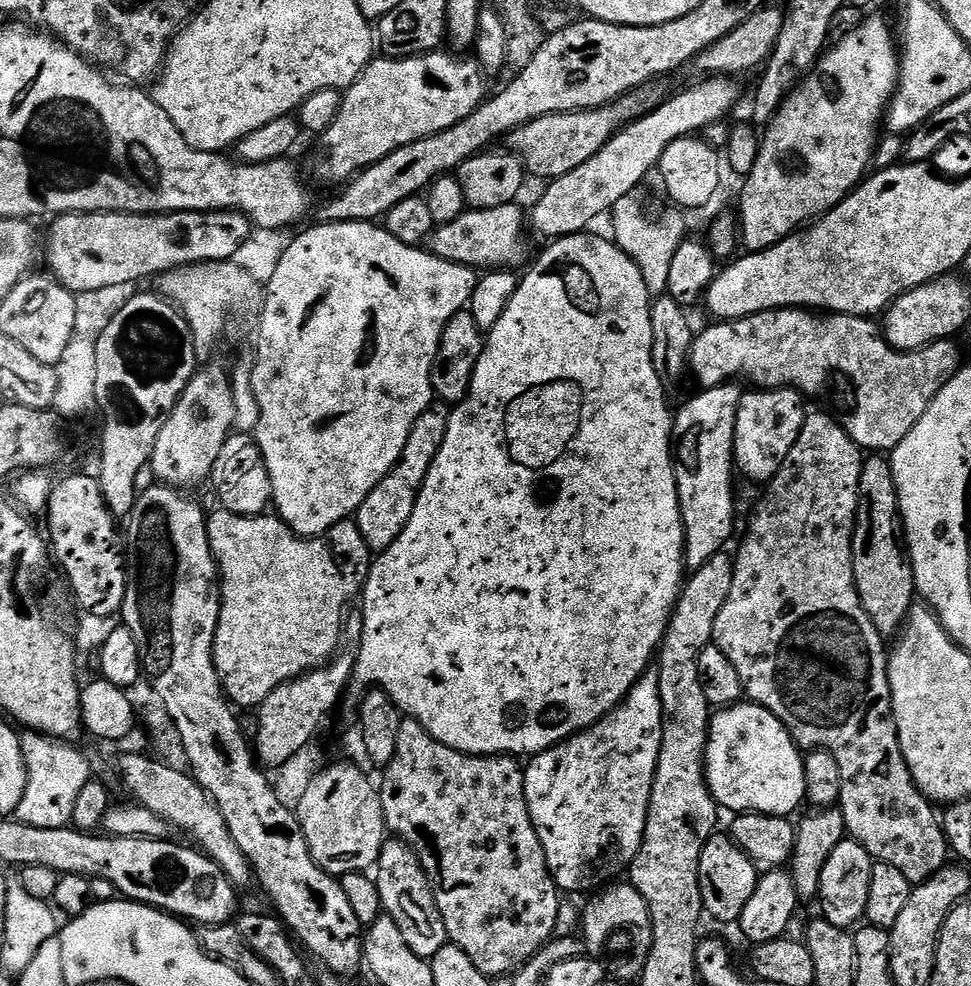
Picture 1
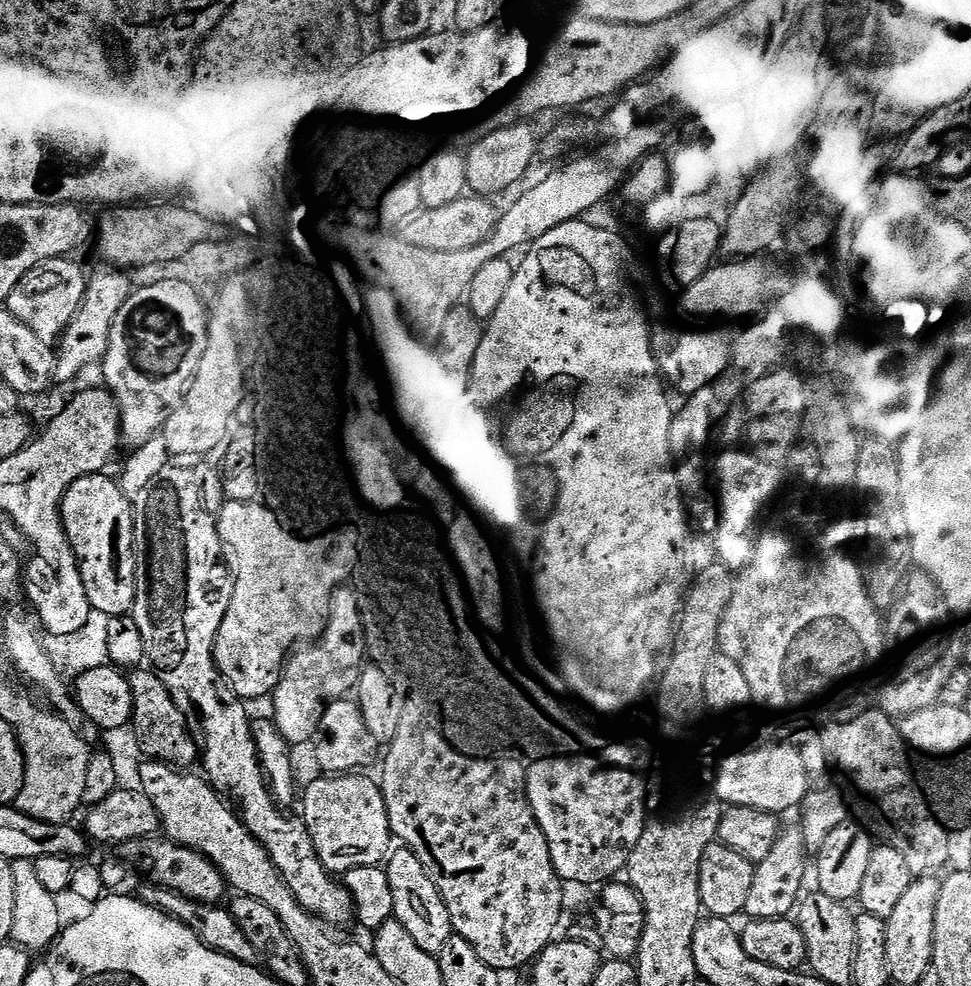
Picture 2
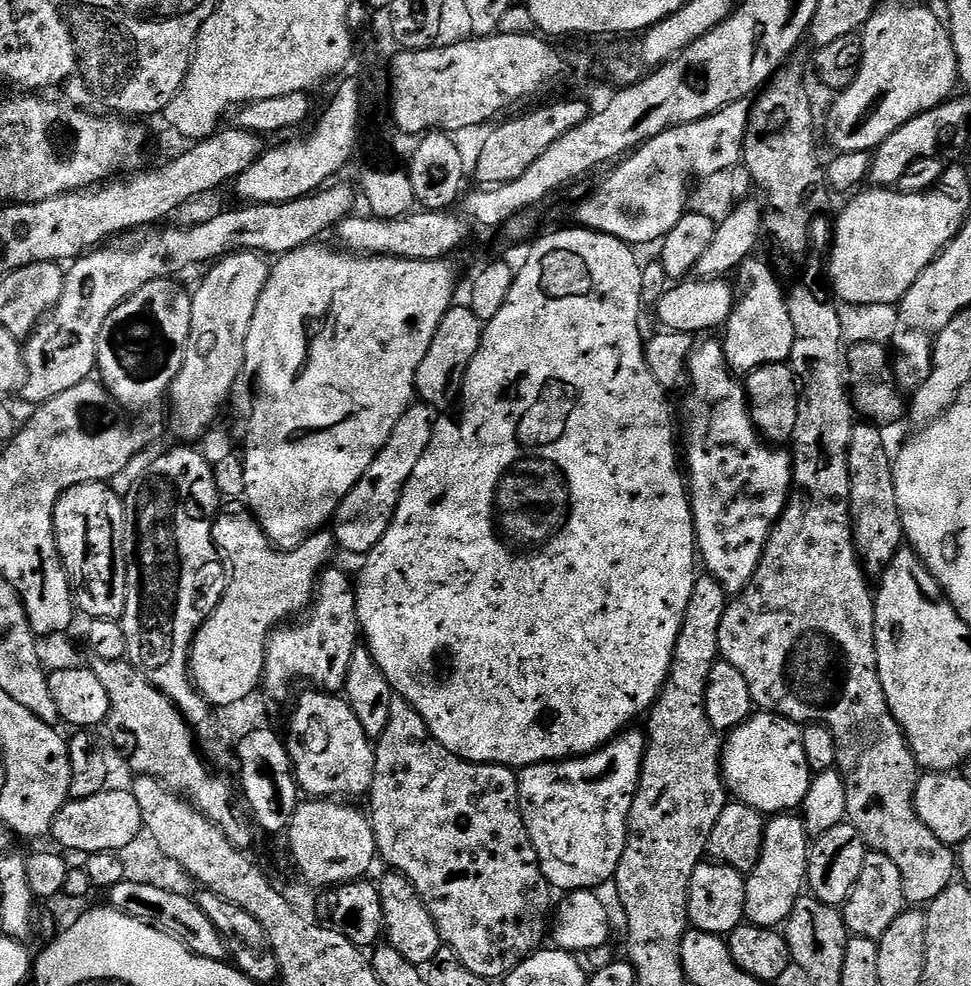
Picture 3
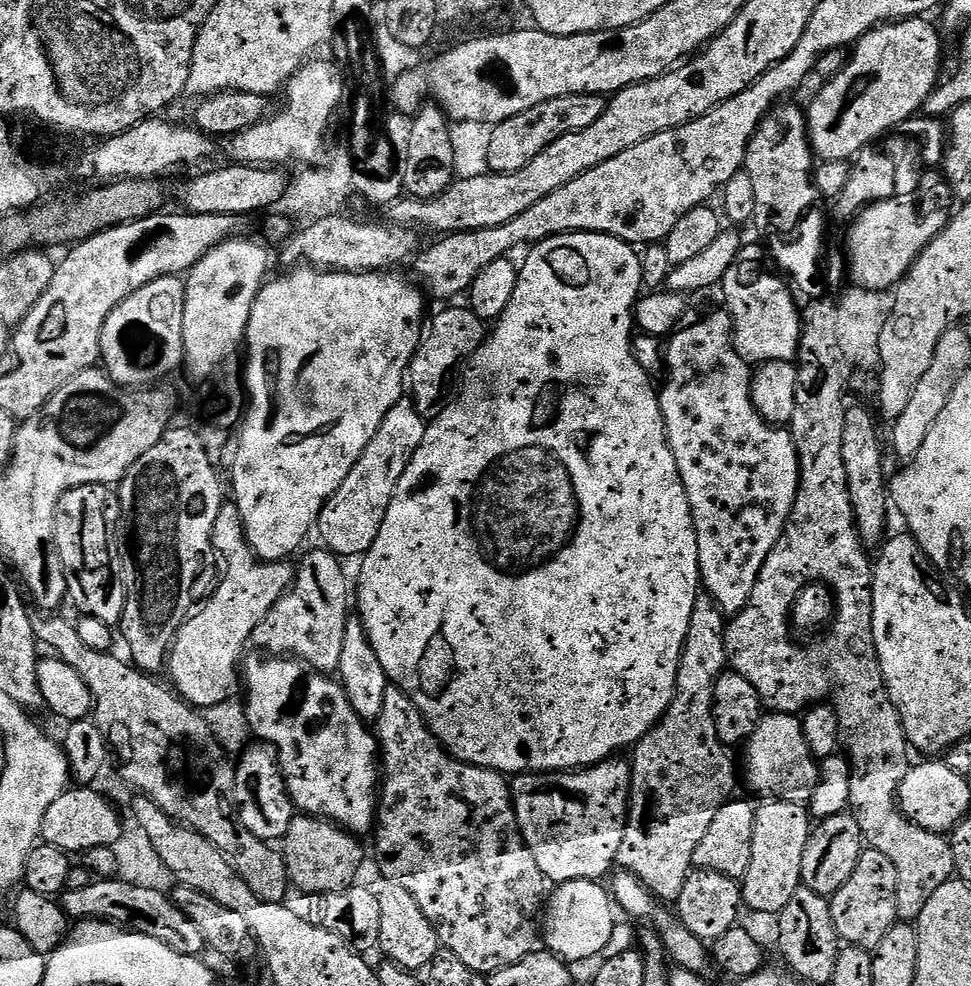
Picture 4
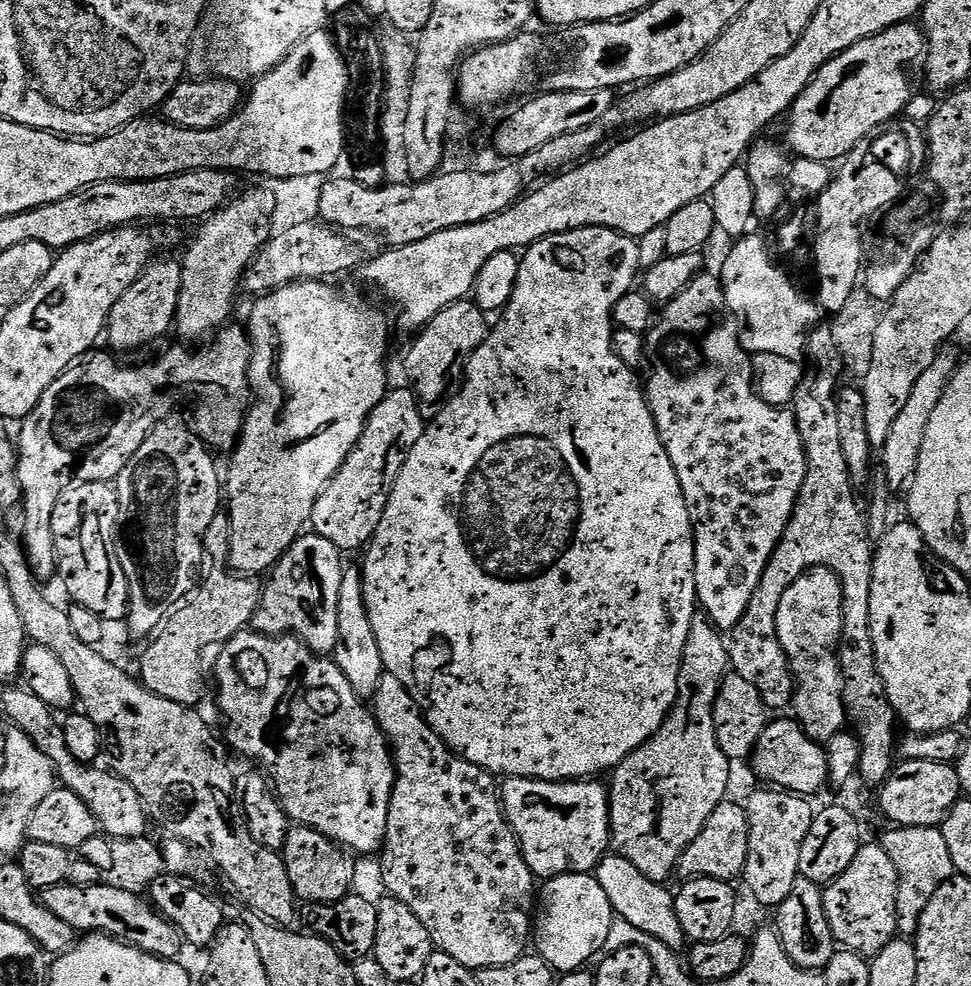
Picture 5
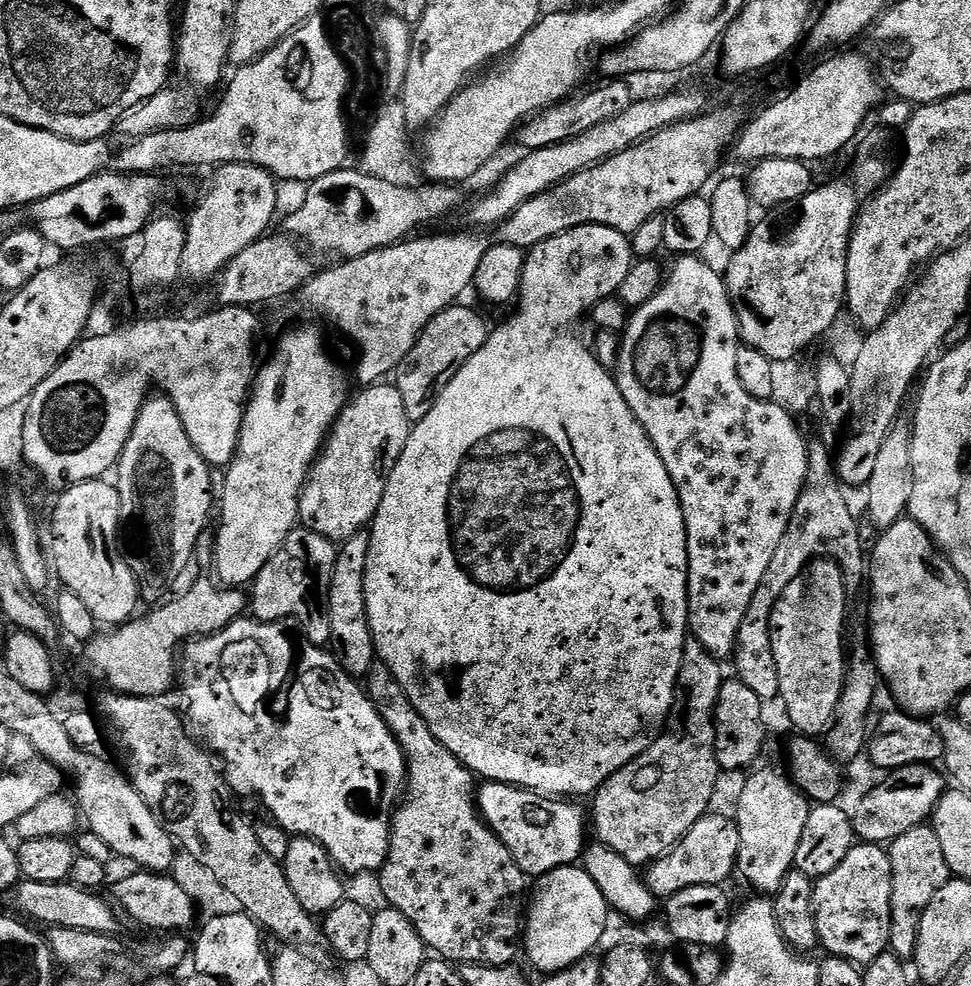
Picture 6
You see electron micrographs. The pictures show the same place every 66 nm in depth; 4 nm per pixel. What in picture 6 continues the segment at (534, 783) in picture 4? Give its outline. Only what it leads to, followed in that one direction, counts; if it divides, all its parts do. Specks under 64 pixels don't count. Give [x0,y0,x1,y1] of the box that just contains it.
[478,782,586,878]

